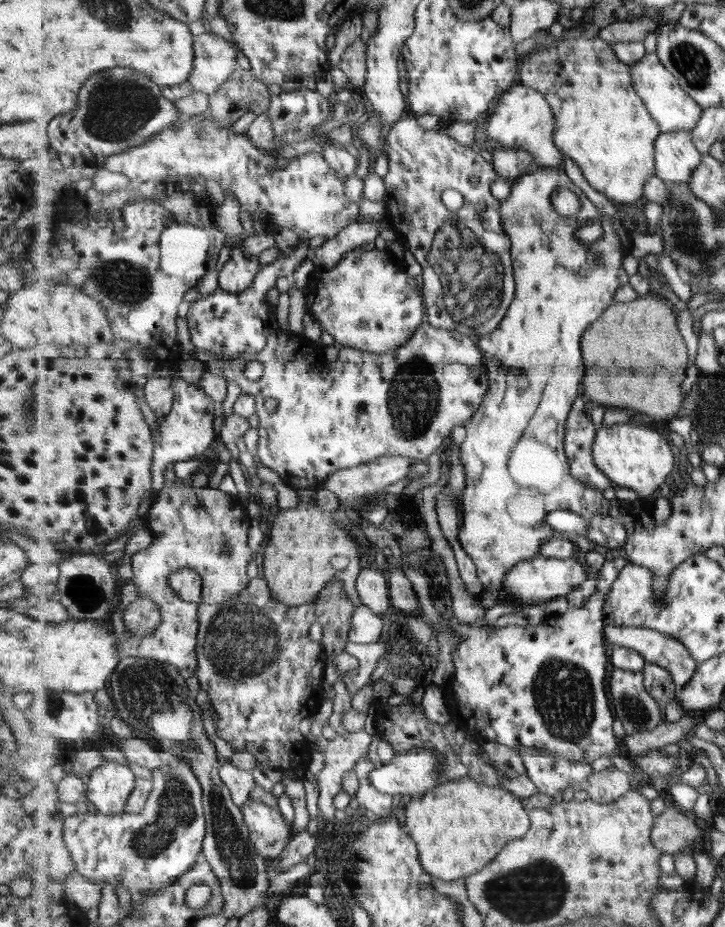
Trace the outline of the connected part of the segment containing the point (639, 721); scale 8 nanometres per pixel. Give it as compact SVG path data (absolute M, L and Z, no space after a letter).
M613 668L610 690L618 720L627 736L655 730L664 722L664 710L644 684L643 672Z

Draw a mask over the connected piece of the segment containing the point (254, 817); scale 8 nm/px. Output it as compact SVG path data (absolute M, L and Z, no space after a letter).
M249 799L241 807L257 853L265 860L279 858L294 836L287 819L280 810L261 804L259 800Z

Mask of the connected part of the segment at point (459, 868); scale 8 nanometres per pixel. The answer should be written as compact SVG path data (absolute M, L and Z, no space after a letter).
M471 777L443 781L435 789L414 797L405 807L404 825L417 844L420 862L428 874L442 881L467 879L478 874L504 850L509 842L524 838L532 828L529 806L506 788L491 786L473 780Z

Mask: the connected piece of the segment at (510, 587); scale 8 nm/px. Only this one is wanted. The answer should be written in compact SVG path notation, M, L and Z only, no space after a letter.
M541 554L532 559L523 561L515 565L505 581L503 581L503 590L509 594L509 603L514 606L525 606L529 604L542 605L557 596L565 596L573 592L575 588L581 586L587 580L585 566L579 564L577 560L547 558Z

